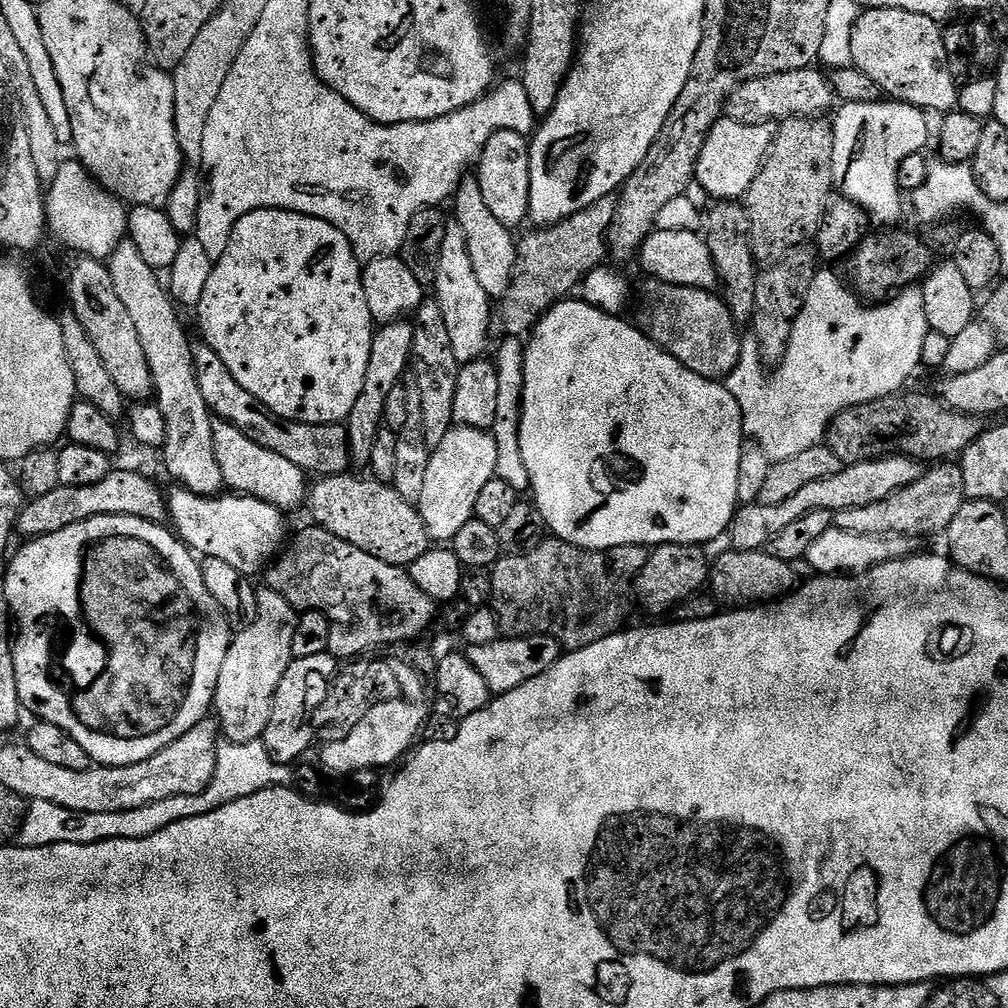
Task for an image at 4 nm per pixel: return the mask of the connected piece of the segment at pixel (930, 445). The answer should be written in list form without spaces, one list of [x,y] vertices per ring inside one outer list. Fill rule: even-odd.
[[[897,394],[854,406],[832,419],[832,425],[826,433],[826,447],[844,466],[880,460],[901,450],[911,460],[921,462],[944,462],[959,457],[985,431],[985,421],[978,416],[963,416],[960,412],[953,412],[945,408],[943,403],[933,400],[928,396],[904,397],[904,394]]]

